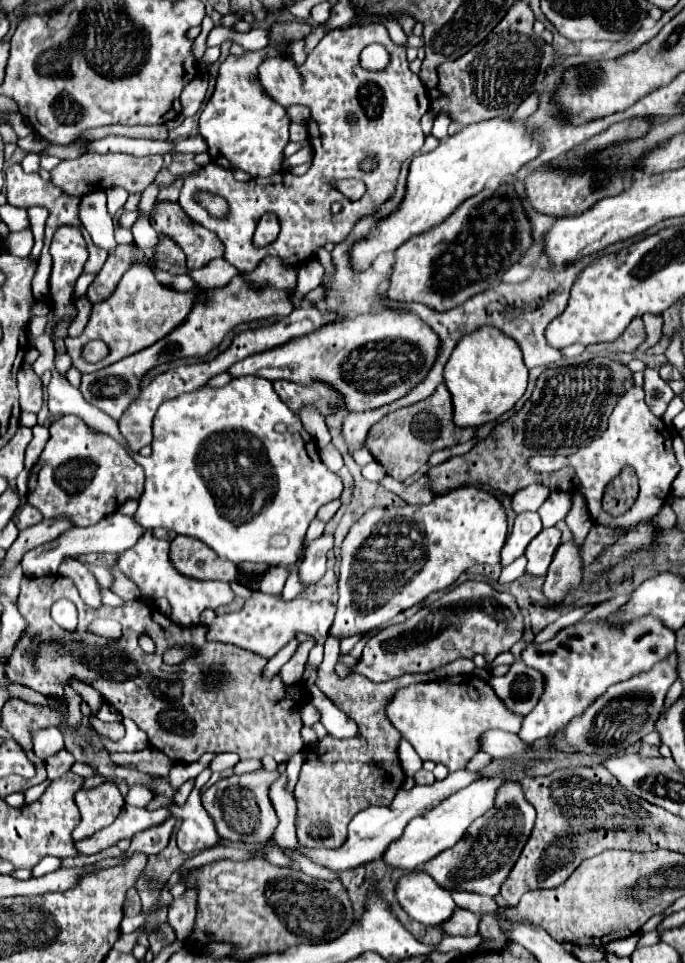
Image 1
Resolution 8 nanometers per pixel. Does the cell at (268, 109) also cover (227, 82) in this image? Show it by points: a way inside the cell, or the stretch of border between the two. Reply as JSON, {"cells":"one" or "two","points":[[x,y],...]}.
{"cells":"one","points":[[246,100]]}

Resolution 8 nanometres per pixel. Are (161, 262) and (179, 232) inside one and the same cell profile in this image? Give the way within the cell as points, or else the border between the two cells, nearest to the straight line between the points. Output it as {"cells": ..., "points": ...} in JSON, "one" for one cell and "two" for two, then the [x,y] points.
{"cells":"two","points":[[159,235],[172,239],[173,243],[176,243],[181,248],[181,251],[184,251],[187,267],[191,271]]}

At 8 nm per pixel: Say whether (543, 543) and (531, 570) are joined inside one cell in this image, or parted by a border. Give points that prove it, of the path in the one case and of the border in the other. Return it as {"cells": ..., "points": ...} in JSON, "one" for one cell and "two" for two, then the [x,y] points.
{"cells":"one","points":[[536,556]]}

